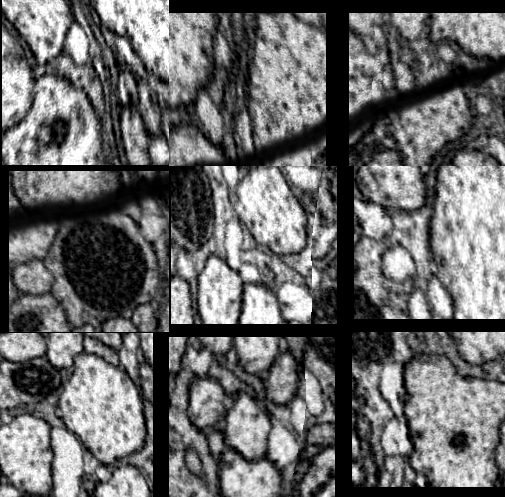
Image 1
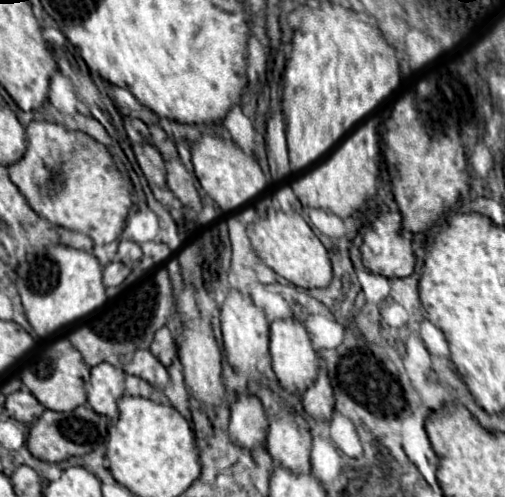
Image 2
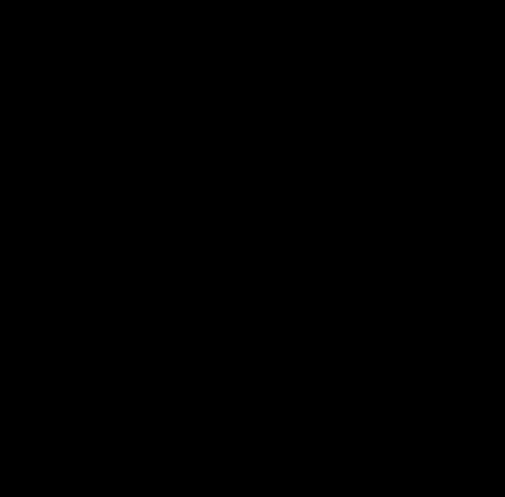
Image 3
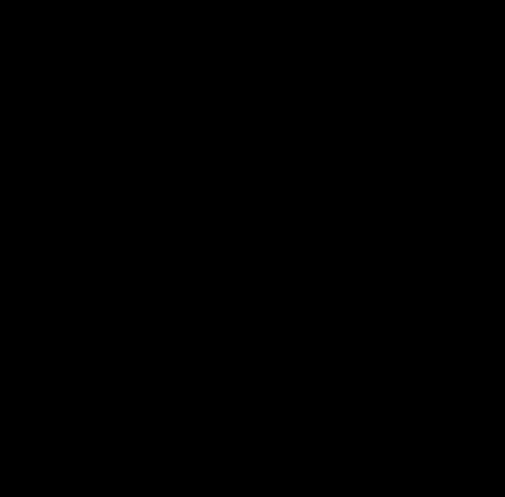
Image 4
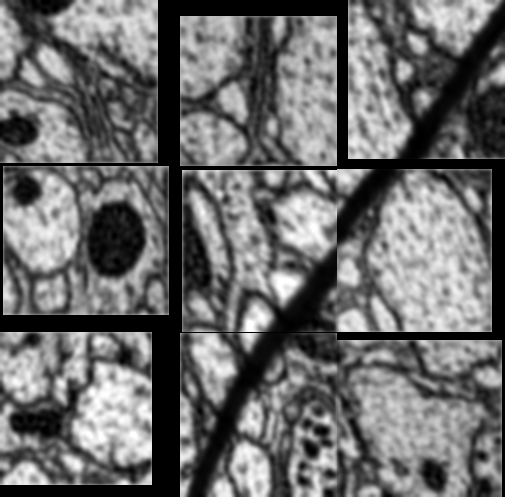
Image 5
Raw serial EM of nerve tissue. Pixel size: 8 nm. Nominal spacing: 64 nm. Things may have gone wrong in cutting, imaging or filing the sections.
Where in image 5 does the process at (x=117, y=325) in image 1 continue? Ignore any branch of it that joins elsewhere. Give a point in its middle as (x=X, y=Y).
(x=138, y=344)

